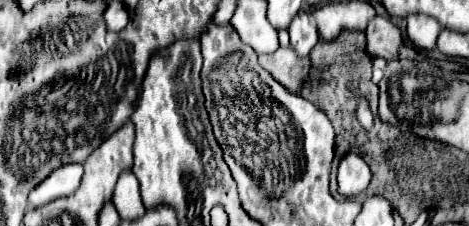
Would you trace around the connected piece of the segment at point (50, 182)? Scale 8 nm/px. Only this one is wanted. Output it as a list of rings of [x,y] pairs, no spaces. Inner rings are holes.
[[[70,163],[54,169],[36,189],[33,189],[29,196],[28,209],[40,207],[44,203],[50,203],[60,197],[72,195],[82,179],[82,165],[80,163]],[[39,198],[39,201],[37,199]]]

